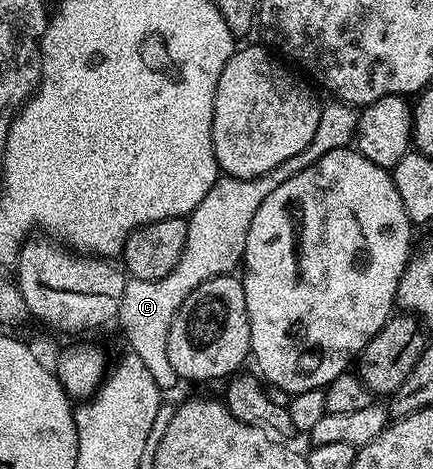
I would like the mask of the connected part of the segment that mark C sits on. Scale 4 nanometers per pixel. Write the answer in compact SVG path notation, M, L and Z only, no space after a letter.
M285 163L254 178L219 176L212 190L208 191L187 218L185 251L171 274L158 280L127 278L116 321L124 329L129 350L142 358L161 392L168 393L180 381L168 358L168 331L171 330L176 311L200 283L210 278L227 276L236 271L234 269L237 265L239 268L244 259L248 230L257 208L281 183L292 177Z

